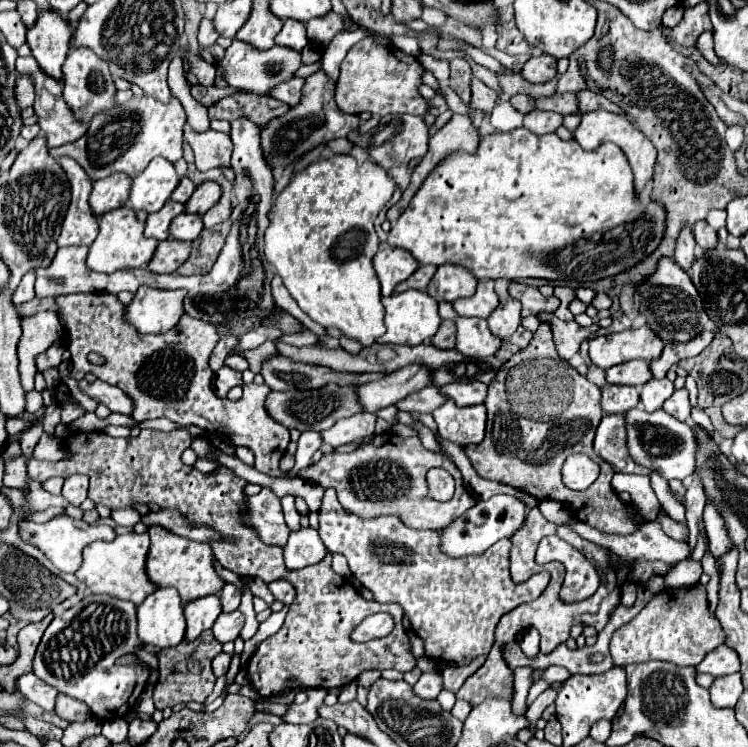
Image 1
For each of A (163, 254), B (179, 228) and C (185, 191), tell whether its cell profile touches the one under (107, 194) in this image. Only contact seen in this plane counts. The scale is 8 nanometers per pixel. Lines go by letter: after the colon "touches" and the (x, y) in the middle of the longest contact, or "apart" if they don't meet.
A: apart
B: apart
C: apart

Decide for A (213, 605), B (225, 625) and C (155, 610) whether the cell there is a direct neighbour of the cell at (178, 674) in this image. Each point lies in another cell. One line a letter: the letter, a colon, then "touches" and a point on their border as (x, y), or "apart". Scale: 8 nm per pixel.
A: touches (198, 637)
B: touches (215, 638)
C: touches (172, 646)

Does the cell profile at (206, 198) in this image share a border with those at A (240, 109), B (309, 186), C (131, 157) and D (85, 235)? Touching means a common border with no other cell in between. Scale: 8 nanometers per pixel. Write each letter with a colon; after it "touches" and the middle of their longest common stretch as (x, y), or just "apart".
A: apart
B: apart
C: apart
D: apart

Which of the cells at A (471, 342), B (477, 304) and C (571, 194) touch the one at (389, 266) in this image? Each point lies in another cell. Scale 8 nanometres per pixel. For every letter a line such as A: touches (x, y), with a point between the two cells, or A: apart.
A: apart
B: apart
C: touches (404, 249)

